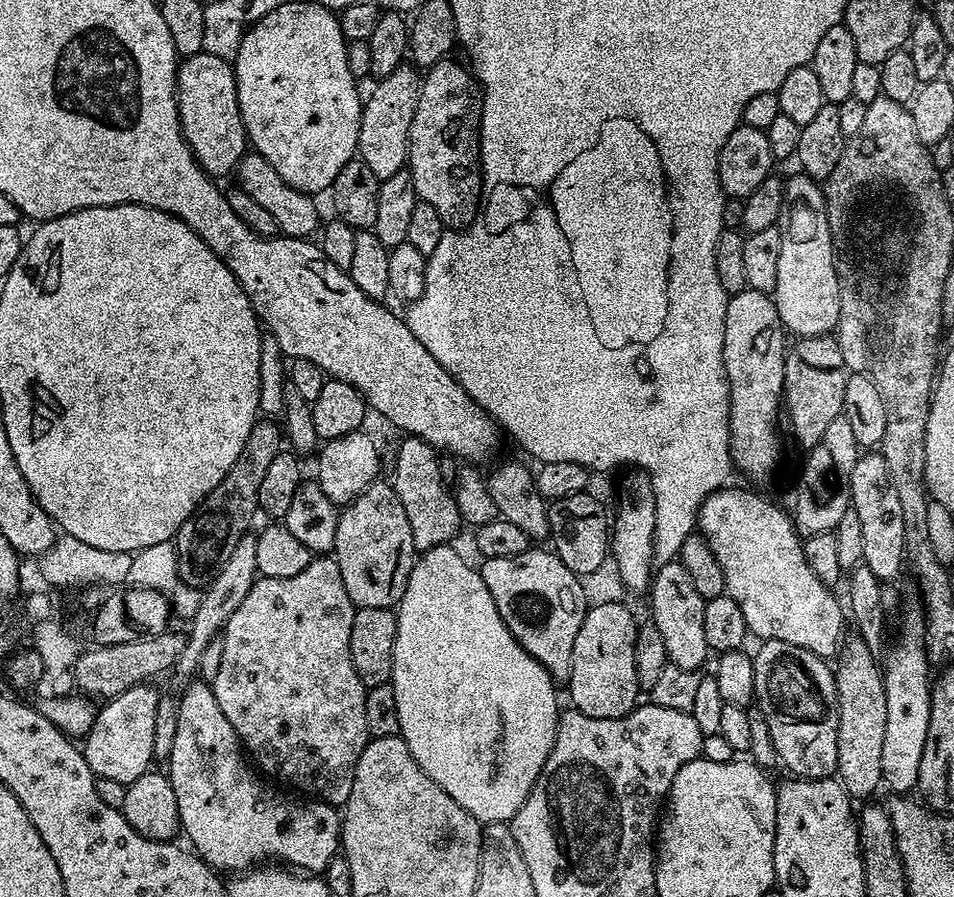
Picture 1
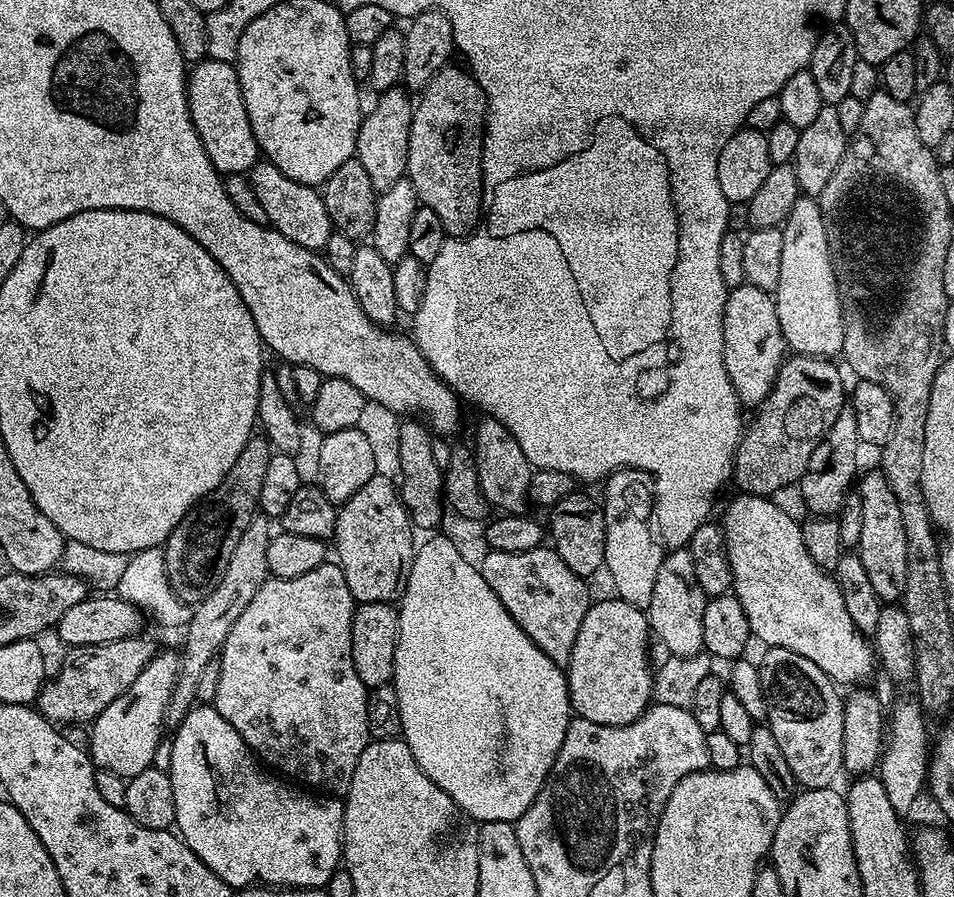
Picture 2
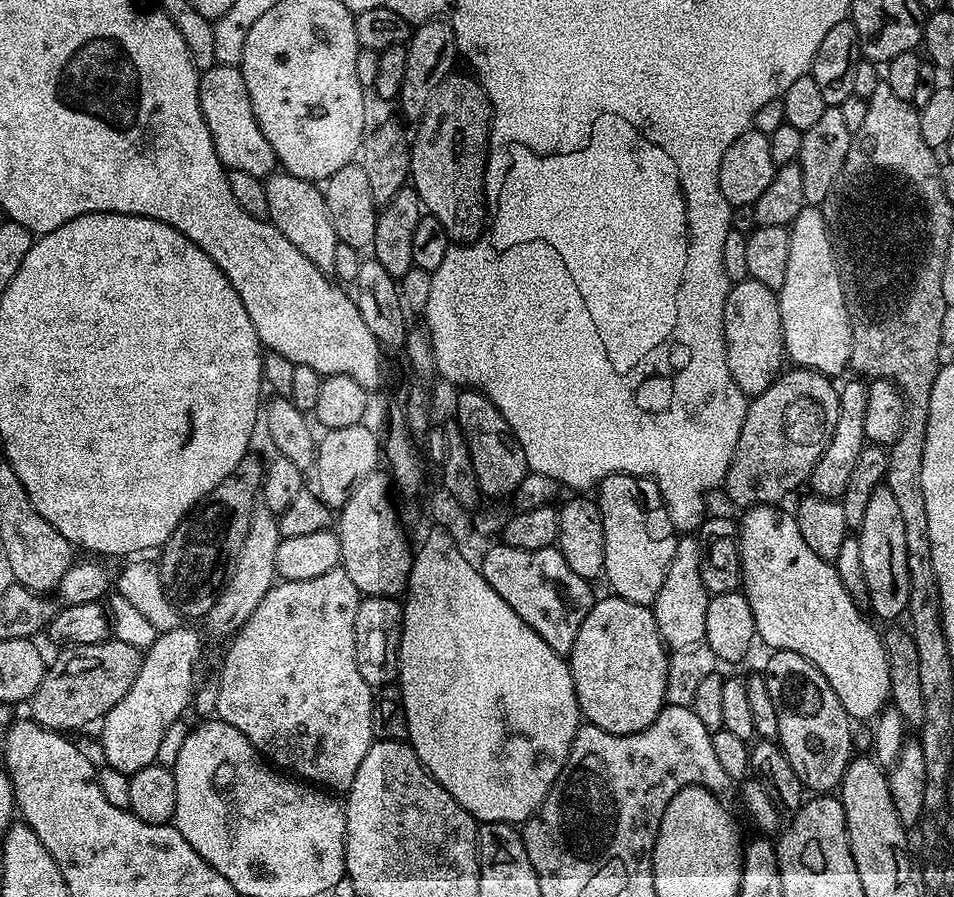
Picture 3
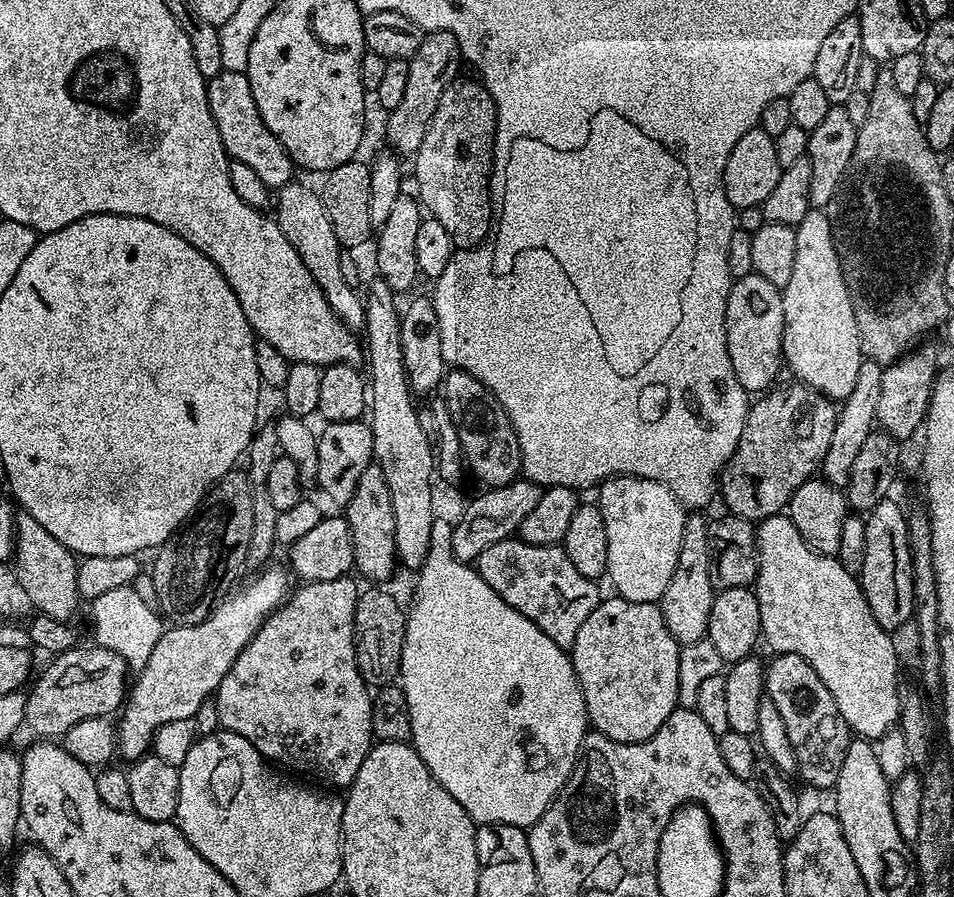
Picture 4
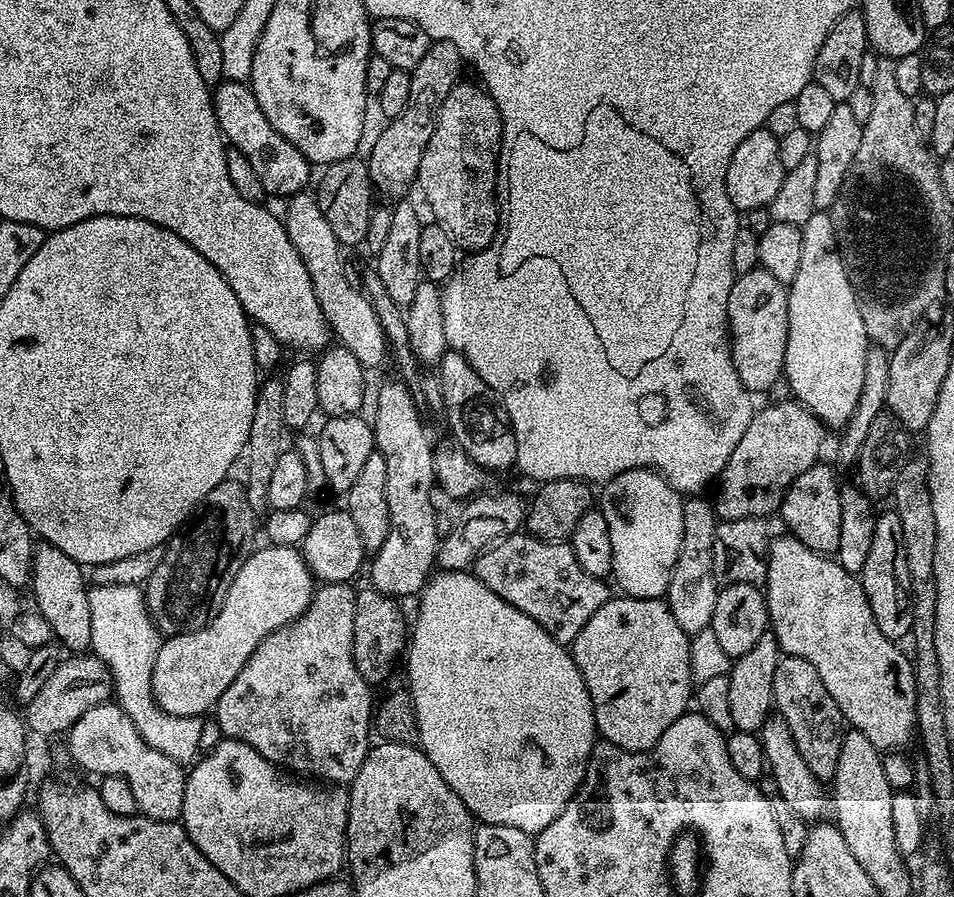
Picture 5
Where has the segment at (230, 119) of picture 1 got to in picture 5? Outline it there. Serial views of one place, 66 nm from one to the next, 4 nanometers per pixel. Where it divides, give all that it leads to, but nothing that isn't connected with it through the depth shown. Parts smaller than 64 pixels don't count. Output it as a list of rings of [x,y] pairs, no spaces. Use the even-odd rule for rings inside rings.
[[[224,80],[215,85],[212,92],[212,105],[225,141],[231,147],[242,150],[242,154],[246,154],[254,174],[258,174],[264,191],[269,197],[291,198],[309,187],[307,185],[308,171],[310,171],[308,159],[294,145],[286,142],[286,138],[282,138],[282,134],[278,134],[274,126],[270,126],[266,114],[262,114],[262,106],[258,106],[258,98],[254,98],[251,87],[245,81]]]

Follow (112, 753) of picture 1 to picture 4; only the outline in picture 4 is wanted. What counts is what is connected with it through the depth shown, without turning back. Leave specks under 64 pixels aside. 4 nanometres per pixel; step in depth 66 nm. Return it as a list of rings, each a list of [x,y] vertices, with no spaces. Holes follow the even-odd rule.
[[[268,566],[257,571],[253,575],[257,576],[241,592],[233,591],[231,594],[225,595],[213,608],[208,619],[197,624],[169,627],[162,634],[162,638],[158,638],[158,646],[154,646],[154,651],[150,654],[146,666],[139,669],[137,676],[140,677],[137,680],[135,677],[130,691],[127,693],[126,703],[119,713],[119,716],[121,715],[120,725],[114,728],[115,747],[120,747],[121,754],[128,759],[128,762],[135,762],[149,755],[152,737],[162,726],[173,724],[179,720],[193,719],[202,702],[211,697],[222,682],[222,678],[226,678],[230,666],[234,666],[238,654],[250,642],[250,638],[264,625],[269,614],[284,603],[290,592],[290,587],[288,588],[289,573],[272,567]]]

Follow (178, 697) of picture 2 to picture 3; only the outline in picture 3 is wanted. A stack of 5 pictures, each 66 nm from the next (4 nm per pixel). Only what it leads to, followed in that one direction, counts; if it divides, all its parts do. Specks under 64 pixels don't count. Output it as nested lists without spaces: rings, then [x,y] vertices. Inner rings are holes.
[[[257,503],[250,514],[250,527],[246,529],[246,539],[242,542],[242,550],[238,550],[238,558],[234,562],[228,581],[220,589],[214,606],[210,606],[206,617],[208,632],[212,636],[229,637],[244,625],[254,614],[258,602],[266,598],[266,594],[277,583],[276,559],[280,535],[280,522],[277,513],[271,512],[264,503]]]

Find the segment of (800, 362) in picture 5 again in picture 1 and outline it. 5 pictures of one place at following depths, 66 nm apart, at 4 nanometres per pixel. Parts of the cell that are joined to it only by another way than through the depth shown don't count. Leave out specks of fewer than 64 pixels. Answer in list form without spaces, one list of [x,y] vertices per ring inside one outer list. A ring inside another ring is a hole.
[[[796,174],[792,181],[785,183],[778,227],[782,234],[782,251],[778,258],[774,299],[780,323],[796,338],[827,336],[840,321],[840,299],[824,189],[817,181]]]

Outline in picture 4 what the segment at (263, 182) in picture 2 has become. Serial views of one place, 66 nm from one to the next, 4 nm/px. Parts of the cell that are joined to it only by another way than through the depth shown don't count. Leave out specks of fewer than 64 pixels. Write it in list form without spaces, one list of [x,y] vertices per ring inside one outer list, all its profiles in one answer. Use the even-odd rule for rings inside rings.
[[[299,182],[284,184],[274,196],[274,219],[290,246],[298,250],[298,258],[302,258],[306,270],[310,270],[314,282],[318,282],[326,302],[330,302],[330,310],[334,310],[347,328],[363,329],[364,302],[361,293],[356,293],[357,289],[342,278],[342,249],[338,238],[334,238],[334,226],[330,226],[330,218],[326,218],[326,206],[319,195]]]

